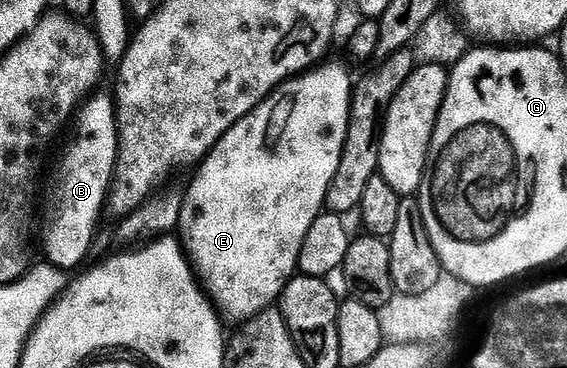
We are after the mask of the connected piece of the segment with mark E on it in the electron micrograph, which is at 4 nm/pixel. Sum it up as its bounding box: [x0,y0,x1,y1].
[177,61,356,323]

